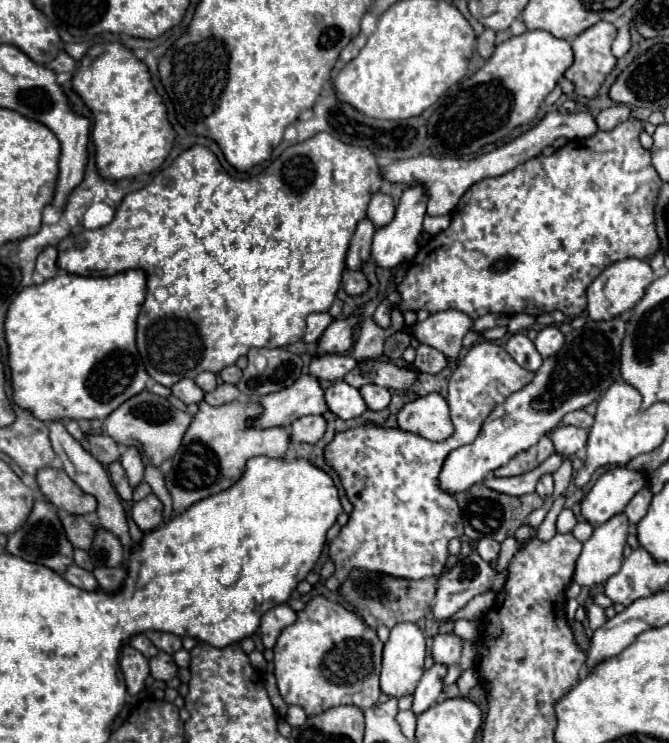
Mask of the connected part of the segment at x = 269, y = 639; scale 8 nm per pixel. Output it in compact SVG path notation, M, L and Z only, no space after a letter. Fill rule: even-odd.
M278 604L276 608L270 608L264 616L262 616L262 624L260 624L260 636L262 636L262 644L266 648L272 648L282 632L282 628L290 626L296 620L296 612L288 606L288 604Z

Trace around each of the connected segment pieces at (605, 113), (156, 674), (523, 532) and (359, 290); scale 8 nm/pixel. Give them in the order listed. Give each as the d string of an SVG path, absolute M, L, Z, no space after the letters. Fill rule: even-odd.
M612 106L612 108L606 108L602 110L598 116L596 116L596 124L600 130L612 130L614 126L618 126L620 122L628 120L632 114L630 114L630 108L628 106Z
M160 652L158 656L150 658L150 674L154 680L162 680L162 682L168 682L176 676L176 664L172 660L170 654L166 652Z
M522 524L522 526L514 532L514 538L516 538L516 542L518 542L518 548L524 548L524 544L526 544L528 540L536 538L536 530L534 530L532 526L528 526L528 524Z
M346 270L342 282L344 282L344 290L346 290L350 296L360 296L360 294L364 294L364 292L370 288L368 278L366 278L364 272L360 272L360 270L356 270L356 272Z

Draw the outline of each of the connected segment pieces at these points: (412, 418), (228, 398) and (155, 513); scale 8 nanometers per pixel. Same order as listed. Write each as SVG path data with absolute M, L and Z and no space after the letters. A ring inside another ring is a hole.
M430 392L404 404L398 410L398 428L420 434L428 440L446 440L454 432L448 402L438 392Z
M220 384L216 390L204 394L204 400L210 406L222 406L222 404L238 400L238 398L240 398L240 392L238 392L238 388L234 384Z
M148 494L144 500L140 500L140 502L136 502L132 506L130 514L132 514L134 522L138 524L138 528L142 532L148 532L148 530L152 530L152 528L162 524L162 510L164 510L164 506L158 500L158 496Z

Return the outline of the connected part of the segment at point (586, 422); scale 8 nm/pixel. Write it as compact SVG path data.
M574 410L574 412L568 412L562 418L562 424L572 424L572 426L578 426L578 428L590 430L590 426L594 424L594 418L586 410Z

